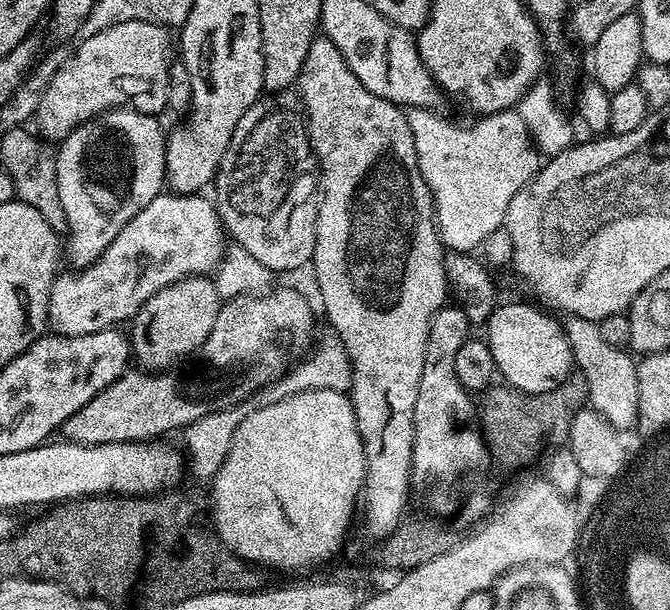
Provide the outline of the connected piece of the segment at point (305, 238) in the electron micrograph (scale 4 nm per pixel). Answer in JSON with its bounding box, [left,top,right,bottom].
[214,91,318,274]

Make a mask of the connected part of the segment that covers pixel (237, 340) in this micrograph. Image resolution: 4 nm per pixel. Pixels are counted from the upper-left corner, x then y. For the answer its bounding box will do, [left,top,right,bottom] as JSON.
[62,286,313,444]

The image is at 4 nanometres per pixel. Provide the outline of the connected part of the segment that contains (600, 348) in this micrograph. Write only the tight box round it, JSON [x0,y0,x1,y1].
[562,315,640,430]

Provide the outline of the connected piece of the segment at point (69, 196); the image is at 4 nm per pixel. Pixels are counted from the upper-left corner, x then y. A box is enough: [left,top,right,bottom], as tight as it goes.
[56,106,166,269]

